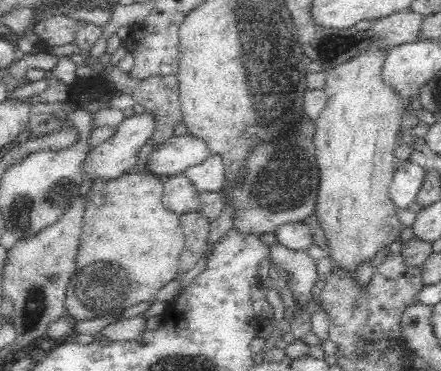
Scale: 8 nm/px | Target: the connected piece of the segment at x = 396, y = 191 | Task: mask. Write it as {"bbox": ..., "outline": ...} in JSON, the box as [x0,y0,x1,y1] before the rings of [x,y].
{"bbox":[389,161,425,209],"outline":[[[405,161],[395,170],[389,185],[389,197],[399,208],[405,209],[416,201],[417,194],[425,181],[425,168],[417,162]]]}

